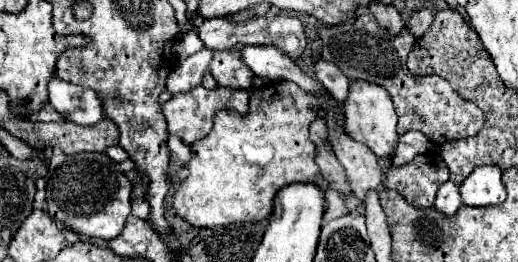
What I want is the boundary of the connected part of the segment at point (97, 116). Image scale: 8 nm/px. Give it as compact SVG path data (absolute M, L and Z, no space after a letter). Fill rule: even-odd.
M58 77L48 83L50 103L56 111L60 111L66 121L74 121L78 125L94 125L104 117L102 101L88 87L78 87Z

